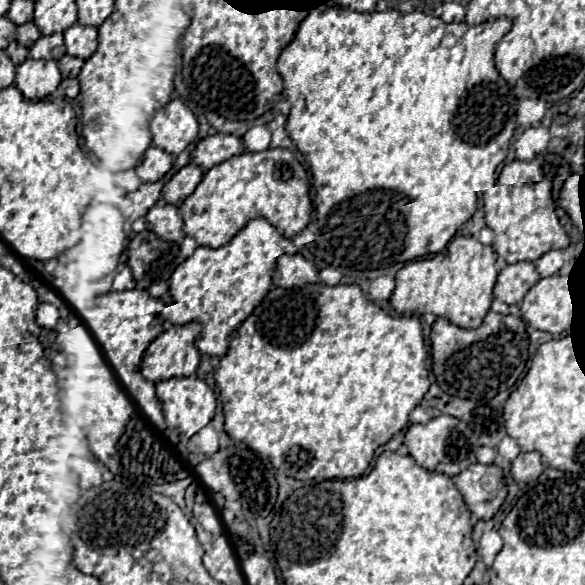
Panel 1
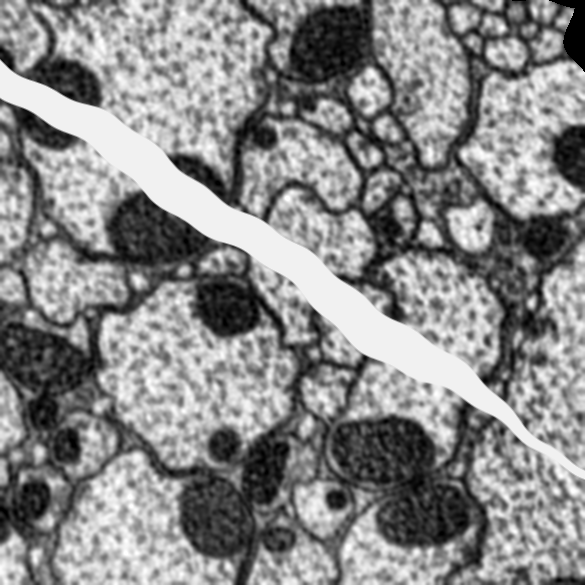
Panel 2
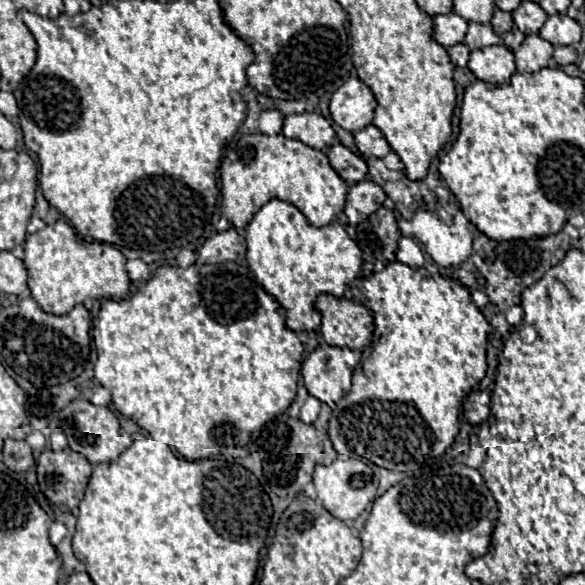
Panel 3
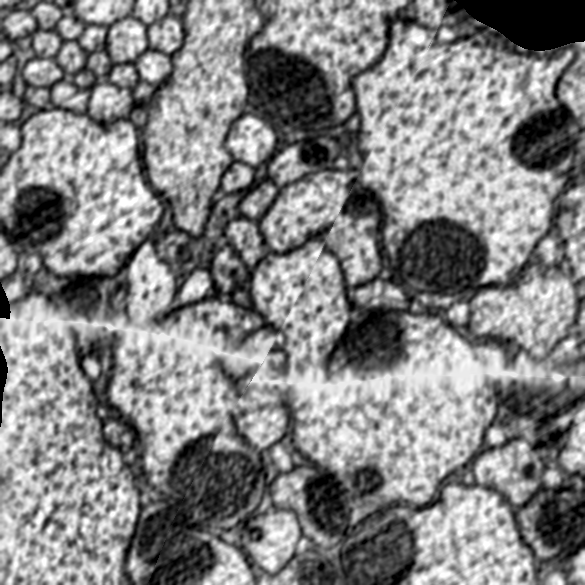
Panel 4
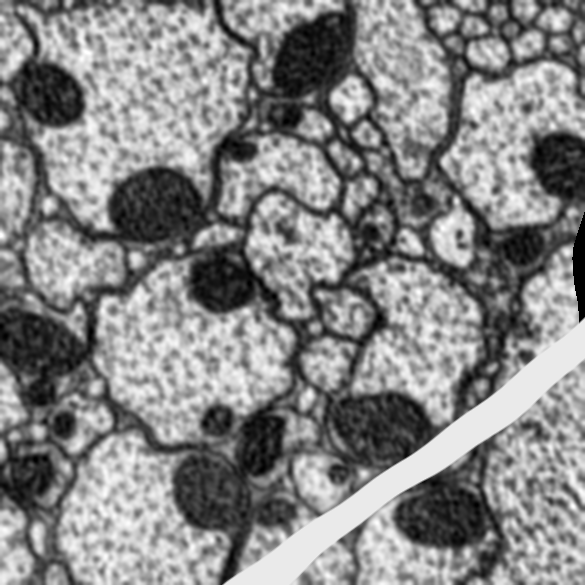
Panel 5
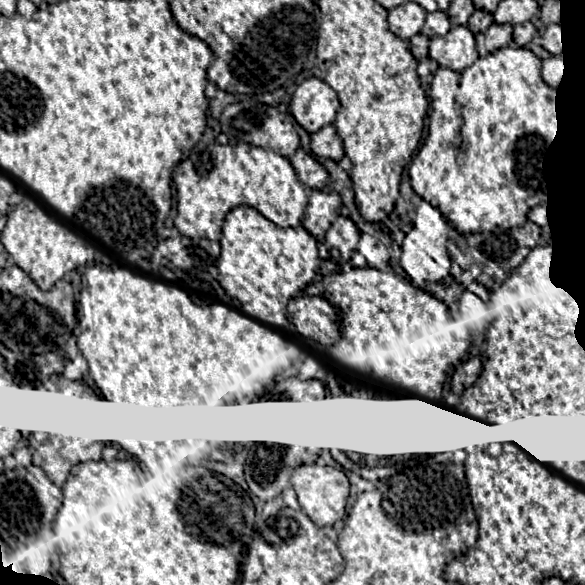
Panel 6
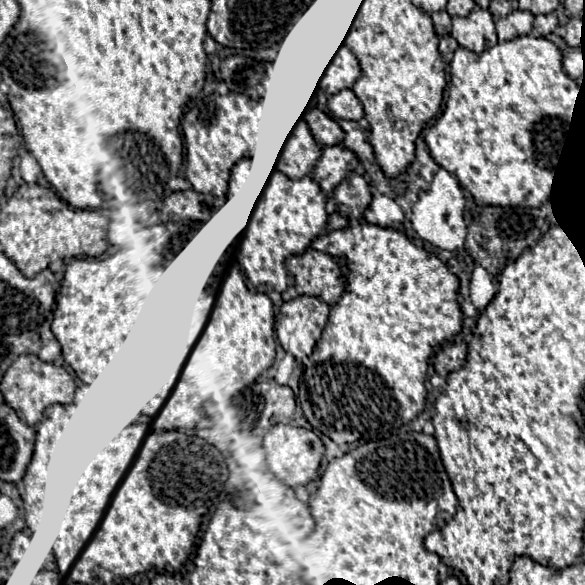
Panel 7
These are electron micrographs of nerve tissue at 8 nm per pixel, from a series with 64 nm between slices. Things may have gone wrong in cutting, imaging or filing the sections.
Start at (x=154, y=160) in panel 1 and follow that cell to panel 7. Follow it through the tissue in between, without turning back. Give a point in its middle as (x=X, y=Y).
(x=346, y=106)

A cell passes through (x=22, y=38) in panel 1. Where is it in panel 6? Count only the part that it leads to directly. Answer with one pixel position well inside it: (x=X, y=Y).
(x=461, y=10)

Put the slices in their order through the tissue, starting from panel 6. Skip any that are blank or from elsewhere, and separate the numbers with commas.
6, 7, 4, 5, 2, 3, 1

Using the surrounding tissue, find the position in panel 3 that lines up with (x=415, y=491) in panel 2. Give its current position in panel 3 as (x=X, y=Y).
(x=433, y=477)

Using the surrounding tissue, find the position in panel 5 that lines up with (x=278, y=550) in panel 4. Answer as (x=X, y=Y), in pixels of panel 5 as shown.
(x=313, y=492)

